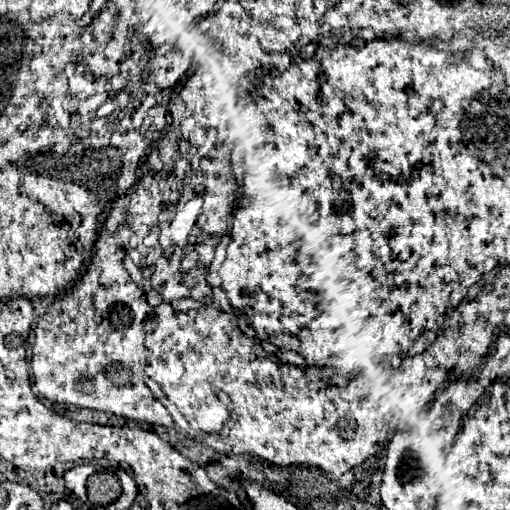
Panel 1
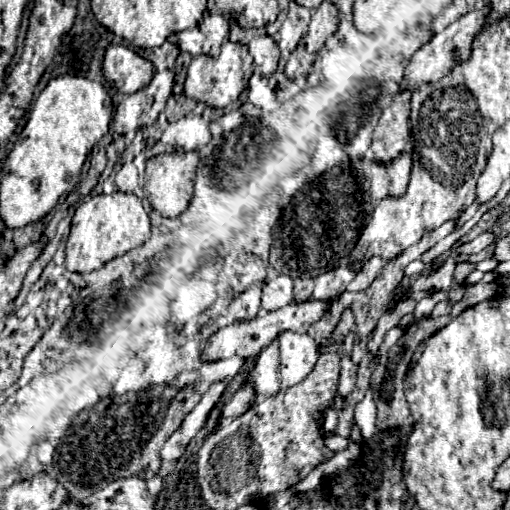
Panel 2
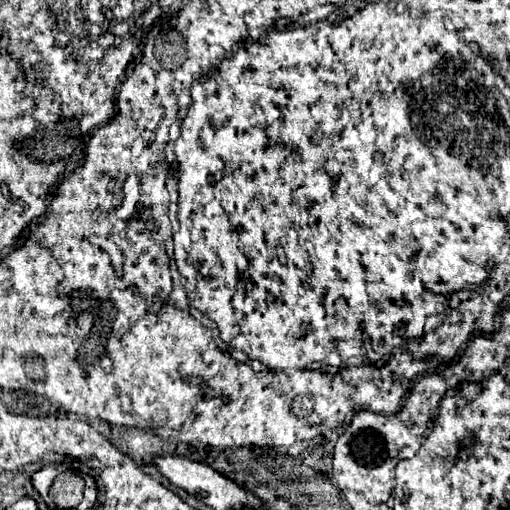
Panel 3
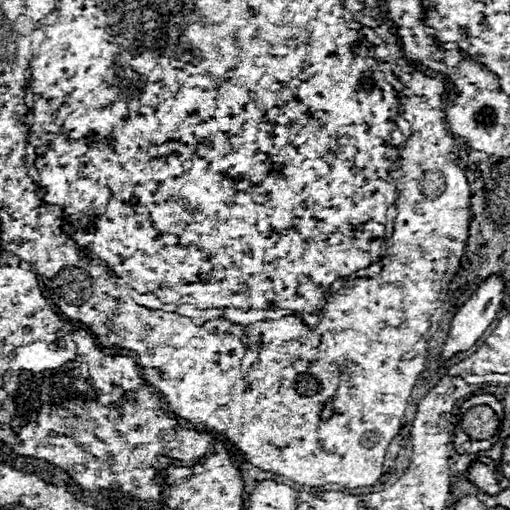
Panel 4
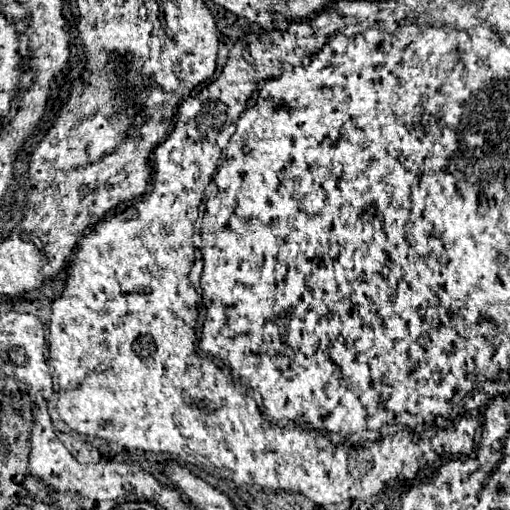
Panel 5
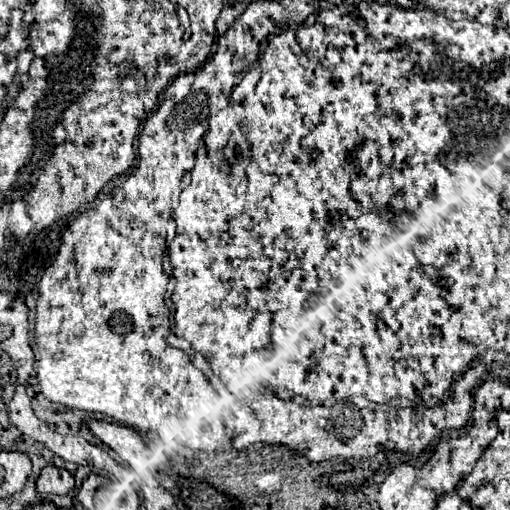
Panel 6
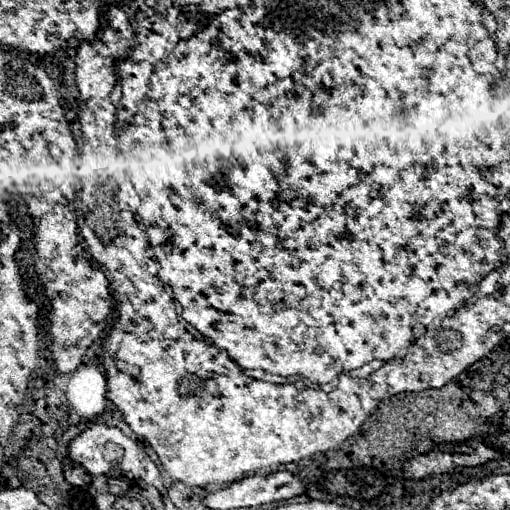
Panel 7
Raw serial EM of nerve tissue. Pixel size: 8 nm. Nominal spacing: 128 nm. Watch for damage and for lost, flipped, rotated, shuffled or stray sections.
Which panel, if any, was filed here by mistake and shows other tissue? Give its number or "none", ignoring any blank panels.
2

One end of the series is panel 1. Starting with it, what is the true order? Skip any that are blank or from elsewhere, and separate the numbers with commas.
1, 3, 4, 5, 6, 7

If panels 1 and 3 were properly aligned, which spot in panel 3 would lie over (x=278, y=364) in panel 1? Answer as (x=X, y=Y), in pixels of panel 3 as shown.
(x=243, y=346)

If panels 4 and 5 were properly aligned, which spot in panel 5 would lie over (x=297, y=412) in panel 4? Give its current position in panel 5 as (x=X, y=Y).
(x=114, y=341)

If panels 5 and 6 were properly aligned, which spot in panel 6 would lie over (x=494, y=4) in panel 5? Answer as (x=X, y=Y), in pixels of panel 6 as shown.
(x=487, y=6)

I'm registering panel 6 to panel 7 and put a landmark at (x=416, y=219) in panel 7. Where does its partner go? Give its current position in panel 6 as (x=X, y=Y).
(x=408, y=322)

